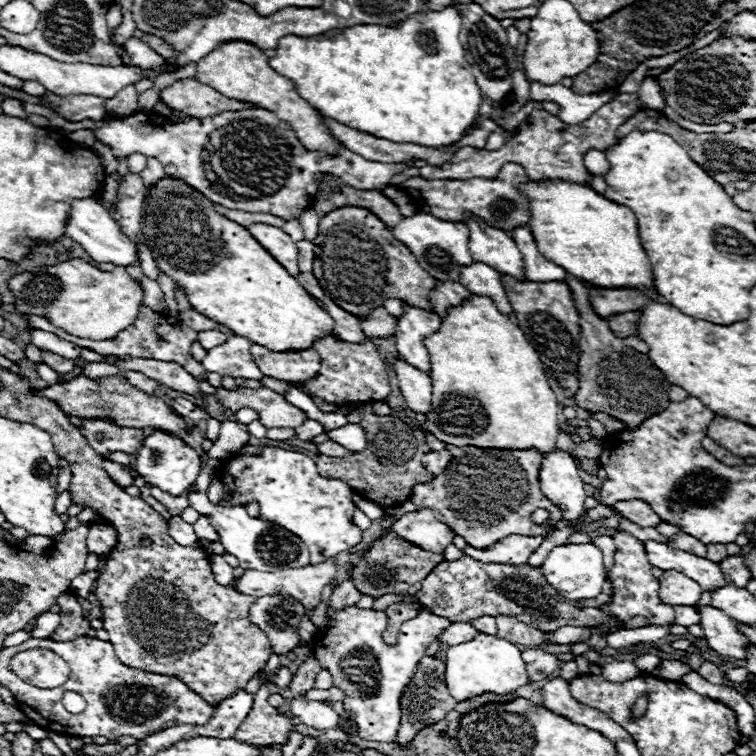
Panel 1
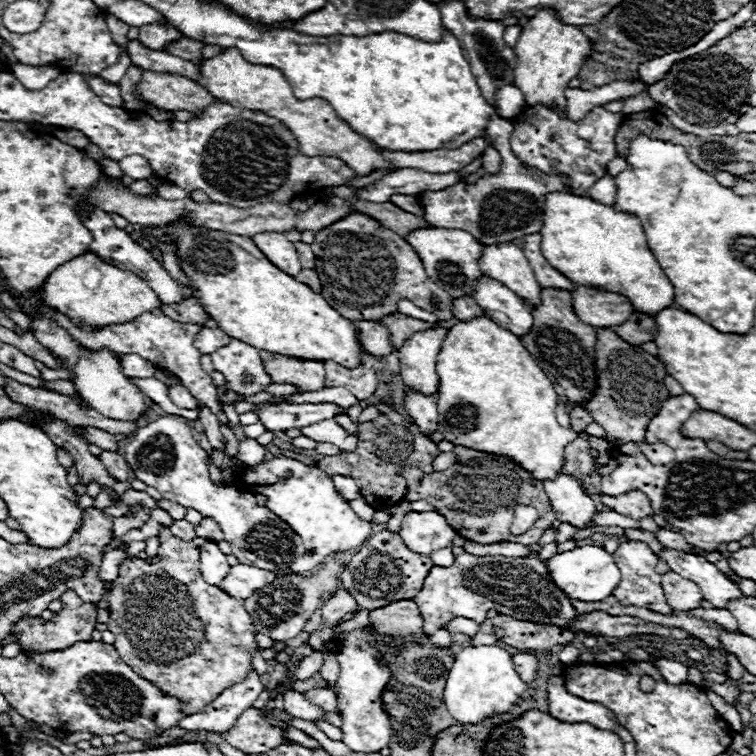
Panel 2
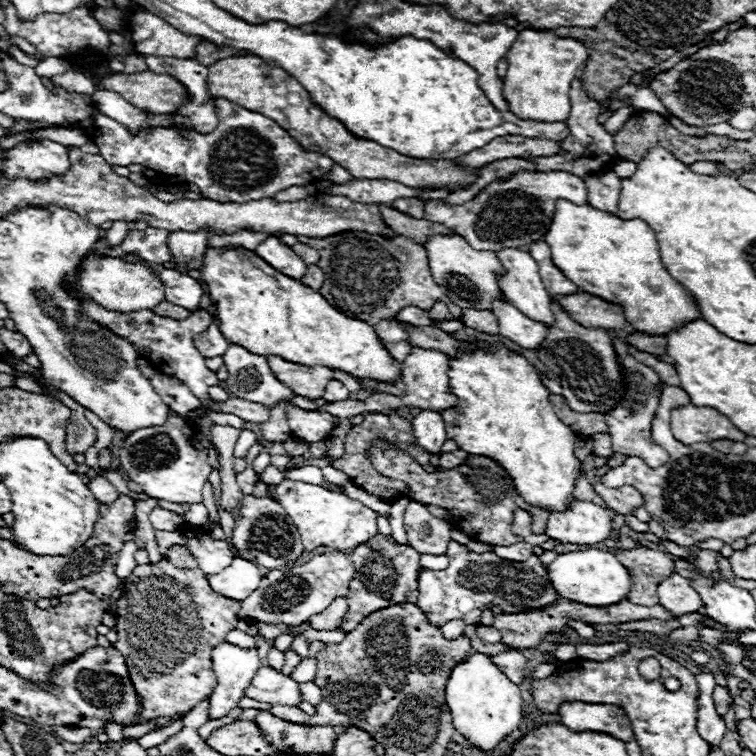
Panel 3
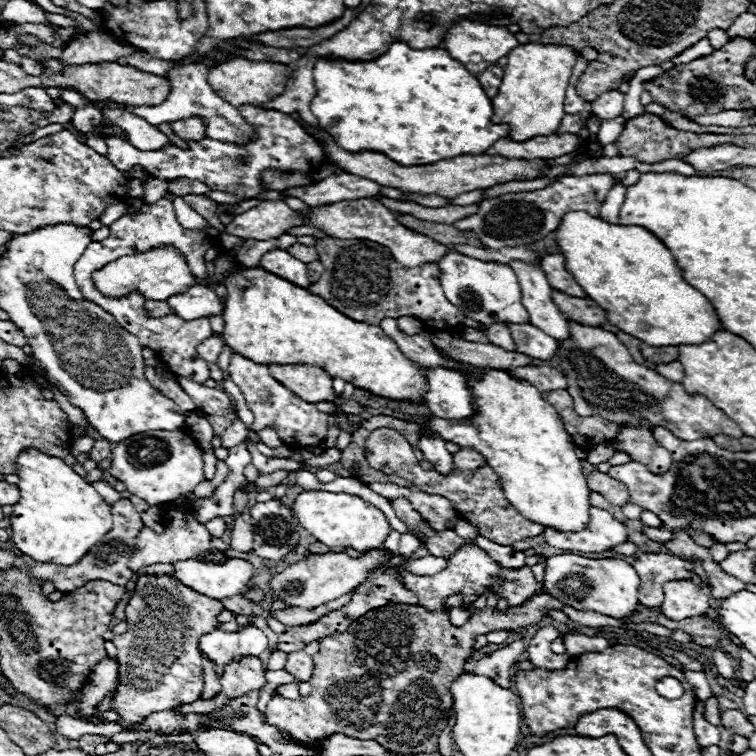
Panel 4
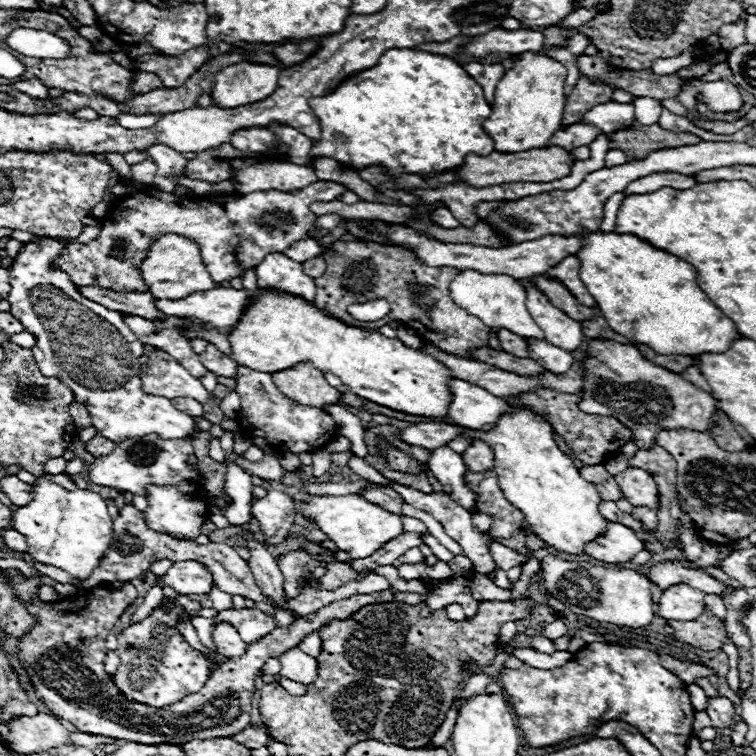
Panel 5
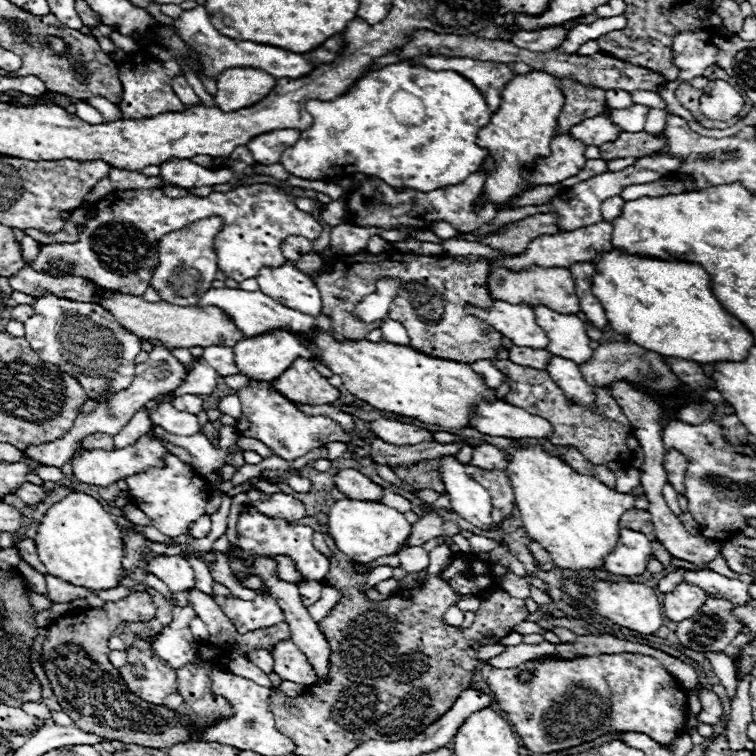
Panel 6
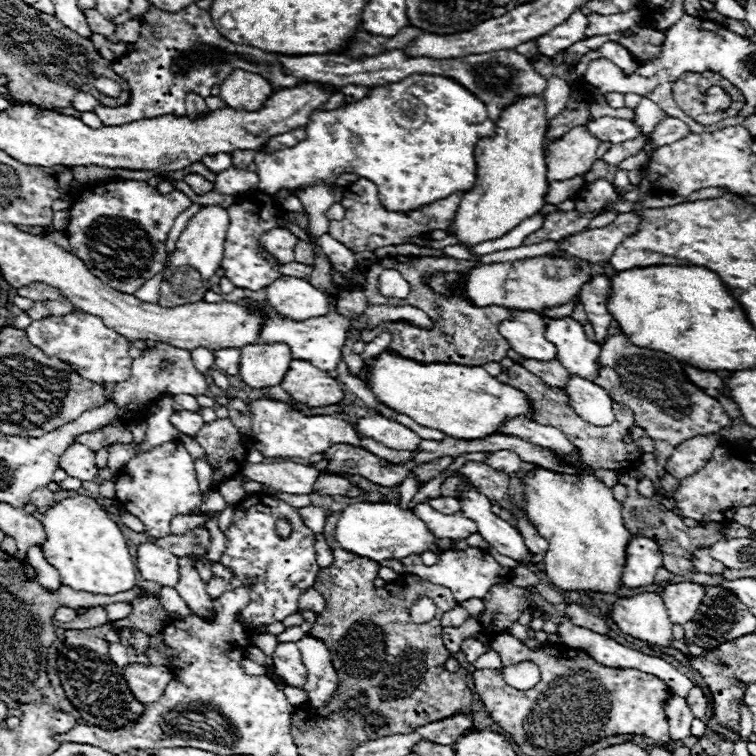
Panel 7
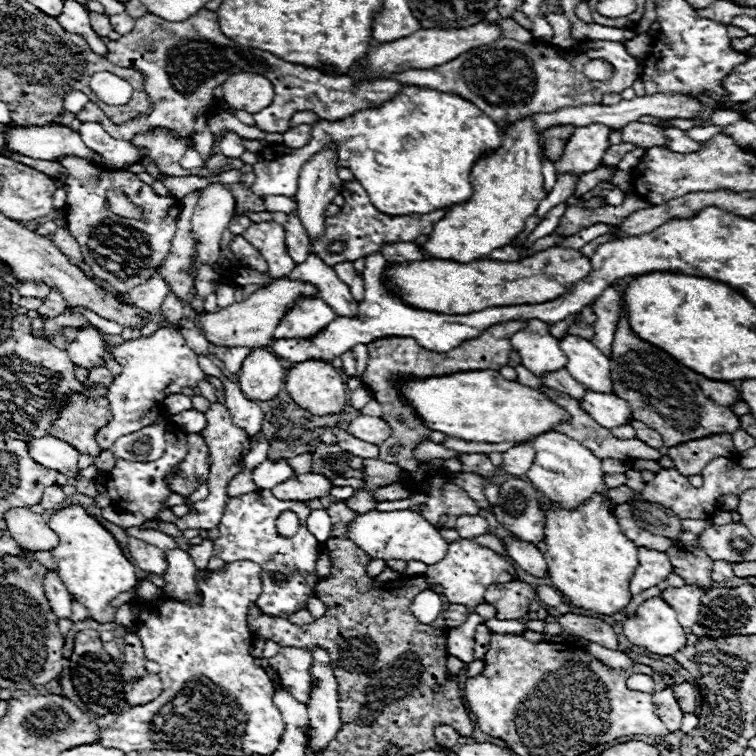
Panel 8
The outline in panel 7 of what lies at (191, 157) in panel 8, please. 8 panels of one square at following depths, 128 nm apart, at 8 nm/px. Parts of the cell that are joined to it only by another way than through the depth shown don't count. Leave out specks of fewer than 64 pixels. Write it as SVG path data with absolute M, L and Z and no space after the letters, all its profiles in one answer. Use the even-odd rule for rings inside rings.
M216 154L216 156L204 156L202 158L202 162L212 170L212 172L222 172L222 170L226 170L230 164L232 164L232 160L230 160L230 154Z

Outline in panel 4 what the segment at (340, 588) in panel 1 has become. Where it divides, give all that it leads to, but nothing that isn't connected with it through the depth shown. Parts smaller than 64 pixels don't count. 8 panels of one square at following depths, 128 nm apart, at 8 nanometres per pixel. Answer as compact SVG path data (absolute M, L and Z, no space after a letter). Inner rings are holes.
M352 592L350 594L344 594L342 598L336 598L328 604L322 604L318 608L312 608L312 610L296 610L296 608L282 608L276 618L278 622L282 622L284 626L306 626L306 624L312 624L312 622L318 622L324 614L332 612L332 610L340 610L342 606L346 606L352 598Z

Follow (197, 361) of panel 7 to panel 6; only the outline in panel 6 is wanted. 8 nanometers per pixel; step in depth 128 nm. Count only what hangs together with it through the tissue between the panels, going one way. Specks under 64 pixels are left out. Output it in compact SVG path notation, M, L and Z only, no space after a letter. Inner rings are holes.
M202 358L198 360L198 364L190 370L190 376L188 376L188 382L182 384L174 396L180 396L180 394L188 394L188 392L196 392L196 394L212 394L214 388L216 388L216 382L218 382L218 374L214 368L210 368Z

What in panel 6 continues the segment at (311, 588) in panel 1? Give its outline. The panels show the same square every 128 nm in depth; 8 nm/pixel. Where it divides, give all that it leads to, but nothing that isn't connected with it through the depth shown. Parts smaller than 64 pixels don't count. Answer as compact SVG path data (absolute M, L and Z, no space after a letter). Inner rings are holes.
M158 556L148 562L148 572L160 578L170 592L188 592L196 588L194 570L188 560L180 556Z

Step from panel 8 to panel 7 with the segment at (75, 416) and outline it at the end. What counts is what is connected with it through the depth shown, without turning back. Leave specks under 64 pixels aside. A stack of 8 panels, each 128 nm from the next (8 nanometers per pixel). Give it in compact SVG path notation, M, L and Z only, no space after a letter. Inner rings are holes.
M106 426L106 428L100 428L96 432L90 432L90 434L80 434L76 438L76 442L98 452L100 448L114 444L114 442L132 442L132 434L126 426Z

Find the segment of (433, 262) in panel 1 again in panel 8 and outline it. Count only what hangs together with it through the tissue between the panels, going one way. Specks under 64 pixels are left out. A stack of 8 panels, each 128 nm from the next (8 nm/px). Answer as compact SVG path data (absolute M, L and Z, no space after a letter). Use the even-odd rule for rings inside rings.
M528 320L528 326L512 336L512 348L520 354L522 364L536 376L566 366L566 356L546 322Z

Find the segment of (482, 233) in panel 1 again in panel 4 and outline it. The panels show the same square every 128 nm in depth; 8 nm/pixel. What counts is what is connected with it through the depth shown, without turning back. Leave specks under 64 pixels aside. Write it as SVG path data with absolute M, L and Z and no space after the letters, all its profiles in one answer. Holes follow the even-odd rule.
M510 262L510 266L518 276L522 304L528 310L530 324L538 326L542 332L550 334L556 340L568 338L568 322L558 306L552 302L552 288L544 272L528 262Z

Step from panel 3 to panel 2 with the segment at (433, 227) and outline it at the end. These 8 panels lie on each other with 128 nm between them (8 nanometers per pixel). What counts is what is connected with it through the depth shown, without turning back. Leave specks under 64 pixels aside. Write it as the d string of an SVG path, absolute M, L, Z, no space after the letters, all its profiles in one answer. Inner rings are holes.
M354 200L352 210L372 216L374 220L378 220L380 224L384 224L386 228L390 228L392 232L396 232L400 236L406 236L414 228L430 226L424 218L418 218L418 216L410 214L410 212L404 212L398 206L394 206L392 202L374 204L374 202L364 202L364 200Z

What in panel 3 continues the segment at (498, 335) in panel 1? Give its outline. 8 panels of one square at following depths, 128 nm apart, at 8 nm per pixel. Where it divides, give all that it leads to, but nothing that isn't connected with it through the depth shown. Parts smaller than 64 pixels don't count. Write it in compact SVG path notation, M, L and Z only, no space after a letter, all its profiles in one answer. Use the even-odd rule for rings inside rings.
M502 342L498 344L480 344L474 352L456 354L448 360L448 380L450 380L450 394L456 394L458 406L446 408L442 412L442 418L446 420L446 434L450 440L458 444L458 448L488 456L496 460L514 480L516 492L534 506L546 506L550 510L564 510L568 504L568 498L572 496L576 474L580 468L580 462L574 456L574 440L576 434L560 422L560 418L554 412L554 406L550 402L550 390L542 384L538 370L518 352L508 350Z

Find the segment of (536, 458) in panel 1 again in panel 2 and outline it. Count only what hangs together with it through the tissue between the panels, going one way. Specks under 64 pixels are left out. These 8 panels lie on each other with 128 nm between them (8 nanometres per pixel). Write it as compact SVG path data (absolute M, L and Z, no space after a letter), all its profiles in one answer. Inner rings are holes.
M454 448L454 452L458 454L458 462L444 472L424 474L418 468L402 470L408 482L408 502L428 500L462 538L472 540L476 544L532 544L538 542L544 530L556 522L556 512L542 488L542 482L532 482L532 476L522 466L516 466L510 458L498 454L494 456L488 452L476 452L470 448ZM516 506L532 506L540 512L540 518L534 522L534 526L520 536L514 536L510 532Z

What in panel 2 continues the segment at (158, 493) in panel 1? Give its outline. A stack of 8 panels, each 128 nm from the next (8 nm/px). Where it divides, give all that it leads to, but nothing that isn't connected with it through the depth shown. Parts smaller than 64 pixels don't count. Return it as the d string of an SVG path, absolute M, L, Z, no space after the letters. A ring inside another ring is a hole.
M158 500L157 504L160 508L164 508L174 520L184 519L184 514L186 514L186 508L176 504L176 502L170 502L170 500Z

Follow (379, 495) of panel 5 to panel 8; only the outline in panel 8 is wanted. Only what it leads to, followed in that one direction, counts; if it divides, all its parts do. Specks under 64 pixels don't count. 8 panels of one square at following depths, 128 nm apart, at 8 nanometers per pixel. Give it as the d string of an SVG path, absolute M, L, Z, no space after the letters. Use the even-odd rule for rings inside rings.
M298 474L278 486L274 486L270 492L278 500L312 500L312 498L326 498L332 490L332 484L328 478L320 474Z

